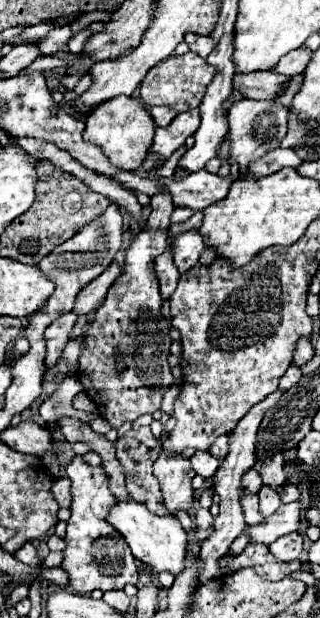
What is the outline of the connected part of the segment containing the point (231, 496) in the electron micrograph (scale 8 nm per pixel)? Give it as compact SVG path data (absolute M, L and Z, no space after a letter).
M273 392L271 396L267 396L263 402L259 402L257 406L253 406L247 416L235 426L235 430L231 432L231 438L229 438L229 452L225 456L225 460L221 460L217 472L215 472L215 482L213 482L213 490L217 492L217 496L221 498L221 512L219 516L215 518L215 528L211 528L211 538L207 538L203 544L201 544L201 552L199 552L199 558L203 560L203 576L199 576L199 584L207 582L207 580L215 580L215 576L221 576L219 572L219 560L227 554L231 542L241 536L241 532L247 528L245 524L245 518L243 518L243 510L241 510L241 476L255 464L255 436L257 436L257 430L259 430L259 424L263 420L263 414L277 404L277 400L281 398L283 392Z

